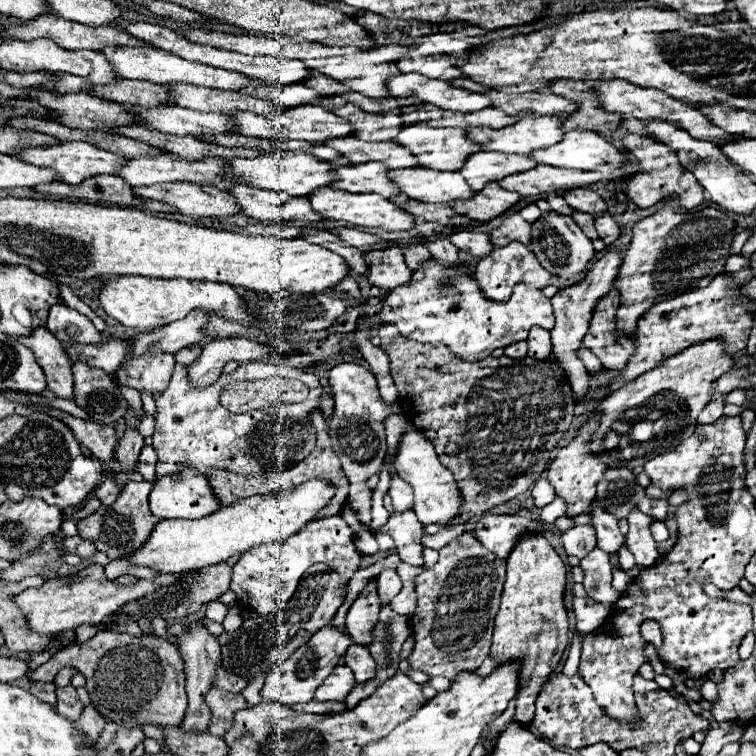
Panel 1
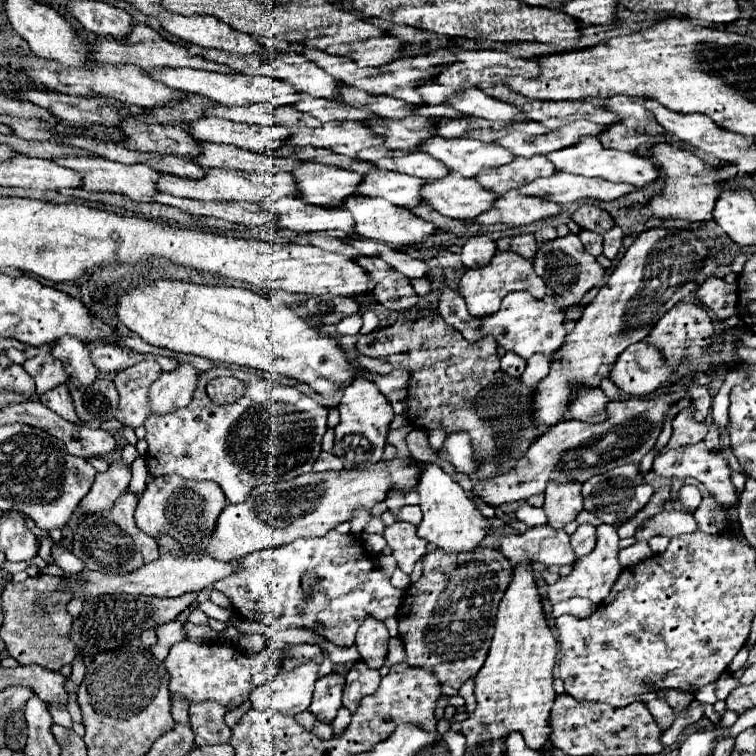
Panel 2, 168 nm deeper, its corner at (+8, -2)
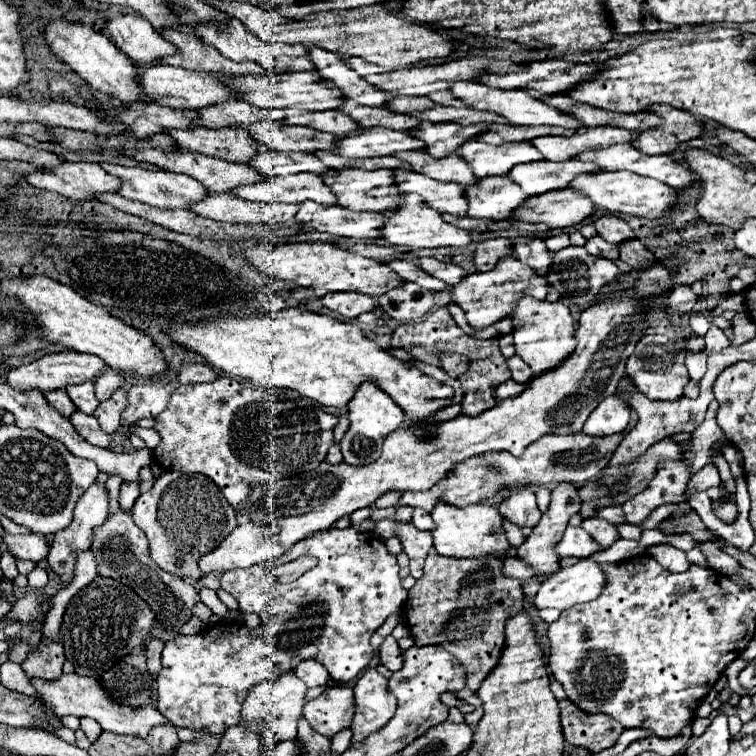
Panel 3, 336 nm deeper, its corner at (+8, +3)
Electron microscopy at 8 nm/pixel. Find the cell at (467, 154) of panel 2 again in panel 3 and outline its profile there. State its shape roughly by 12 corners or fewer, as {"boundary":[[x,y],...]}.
{"boundary":[[467,140],[455,154],[479,178],[543,160],[529,142]]}

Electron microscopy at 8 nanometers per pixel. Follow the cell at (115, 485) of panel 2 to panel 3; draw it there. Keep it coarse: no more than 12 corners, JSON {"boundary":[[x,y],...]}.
{"boundary":[[95,482],[79,498],[73,522],[55,534],[49,566],[71,582],[75,556],[109,516],[109,492]]}

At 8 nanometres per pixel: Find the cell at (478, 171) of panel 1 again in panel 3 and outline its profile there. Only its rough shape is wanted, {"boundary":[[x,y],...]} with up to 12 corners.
{"boundary":[[531,162],[507,178],[529,196],[567,188],[591,162]]}

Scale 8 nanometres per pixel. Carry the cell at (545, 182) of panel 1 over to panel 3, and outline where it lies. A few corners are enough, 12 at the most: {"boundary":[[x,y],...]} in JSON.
{"boundary":[[631,172],[575,178],[607,212],[659,218],[675,190]]}

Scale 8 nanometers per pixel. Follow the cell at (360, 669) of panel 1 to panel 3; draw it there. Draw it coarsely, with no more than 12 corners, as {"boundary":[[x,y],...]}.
{"boundary":[[367,668],[355,682],[353,740],[383,728],[397,700]]}

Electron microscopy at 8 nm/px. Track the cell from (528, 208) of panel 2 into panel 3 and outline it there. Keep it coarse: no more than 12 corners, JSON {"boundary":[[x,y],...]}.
{"boundary":[[559,190],[527,198],[513,220],[565,228],[595,210],[585,194]]}

